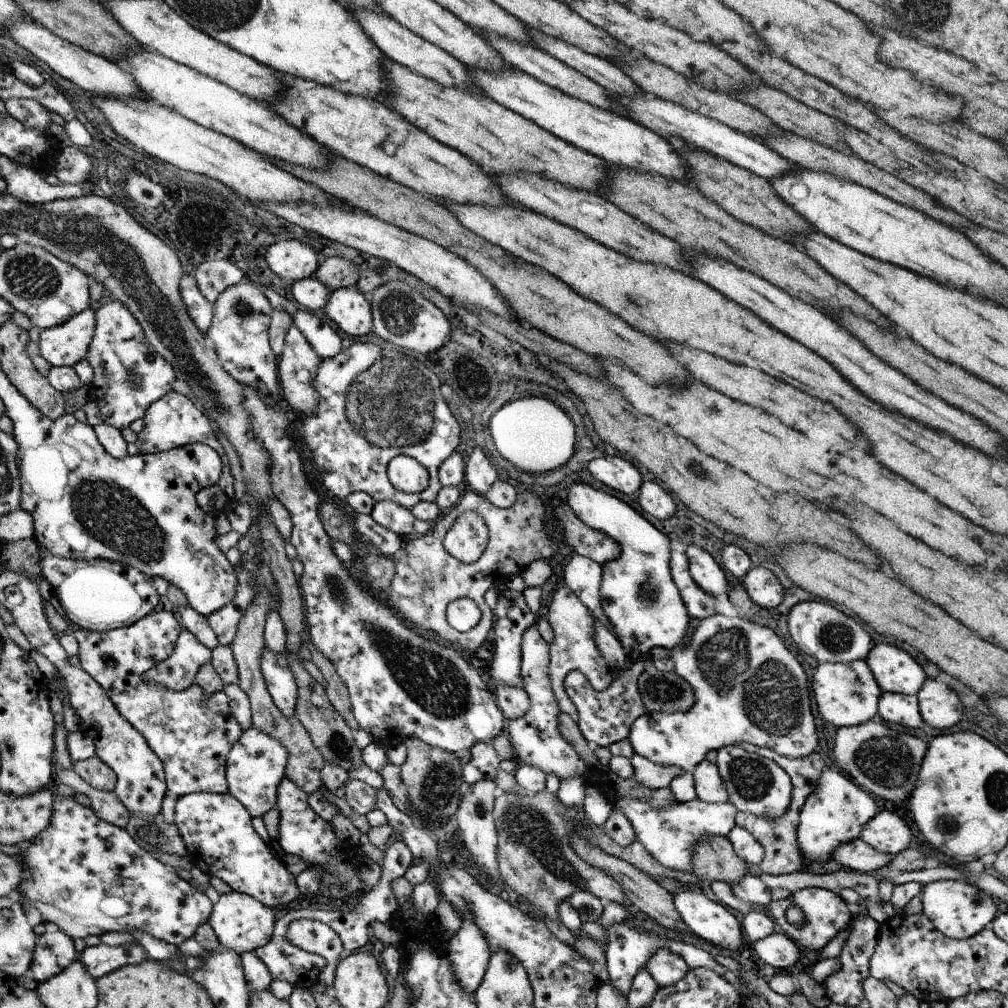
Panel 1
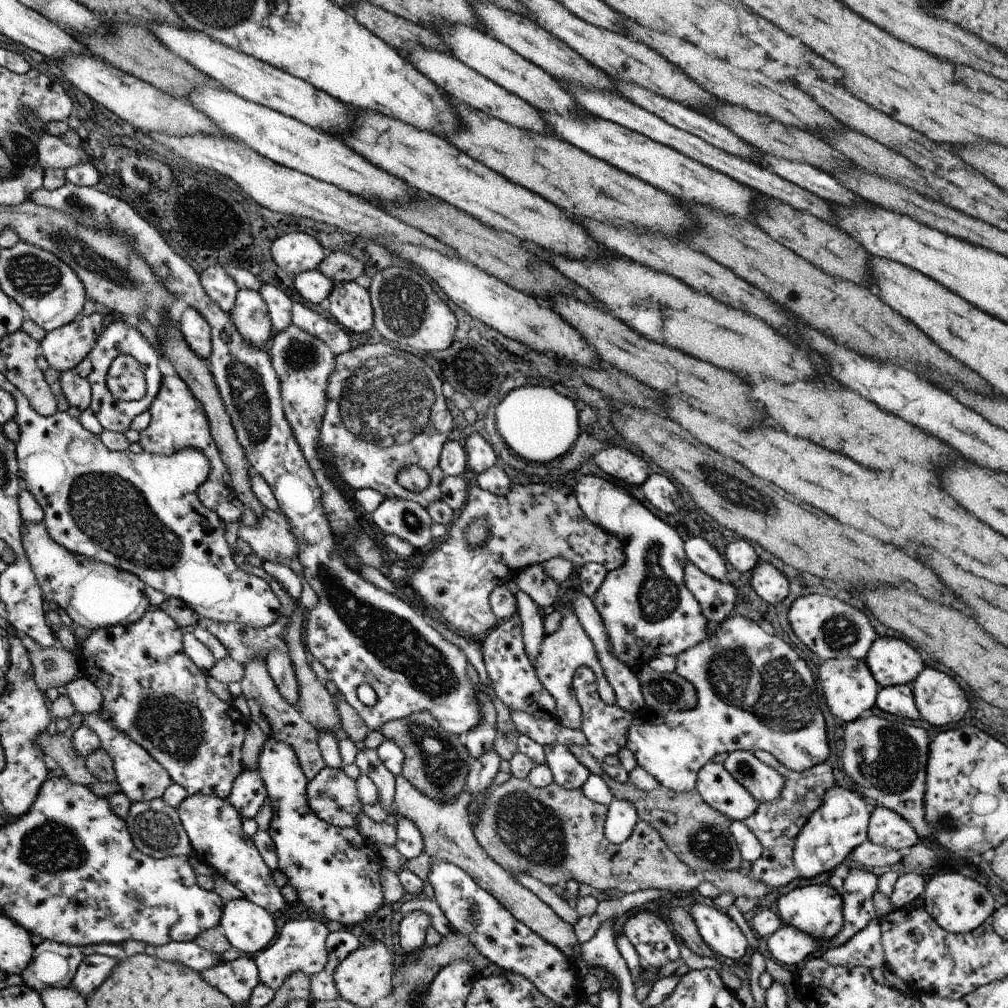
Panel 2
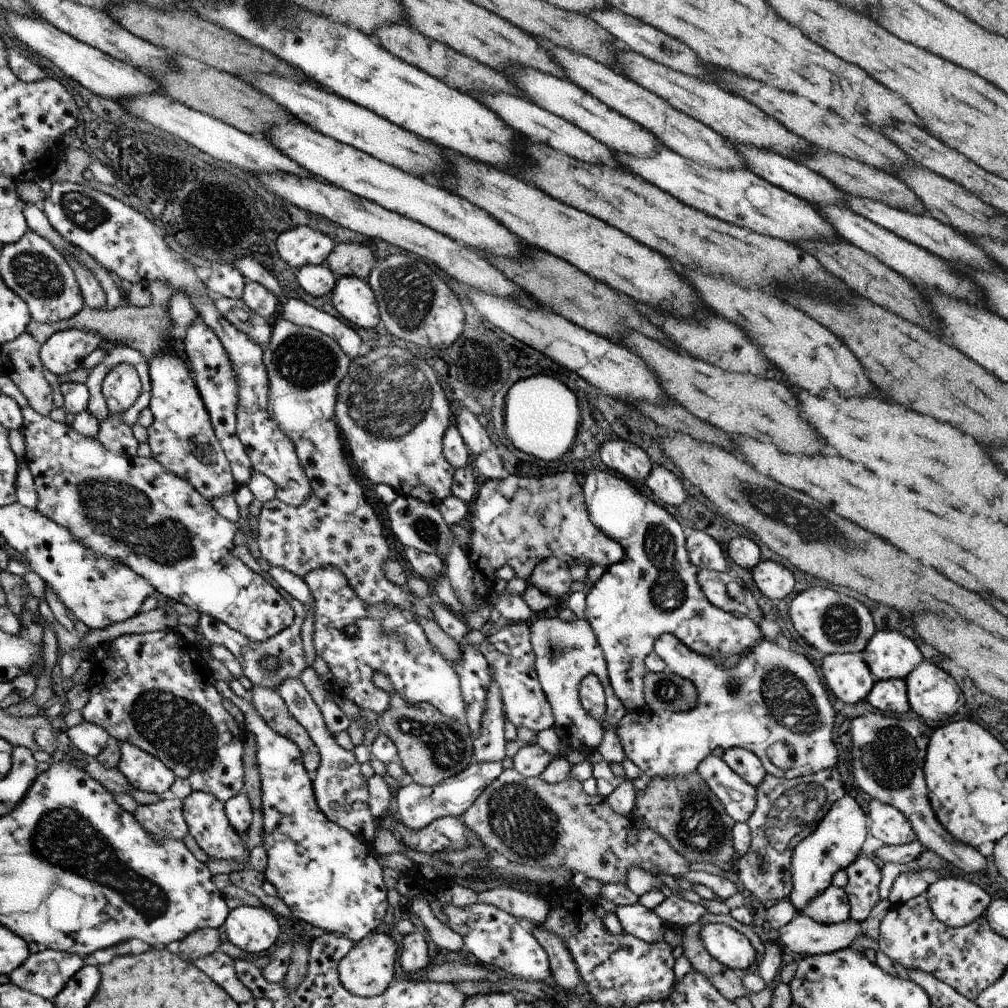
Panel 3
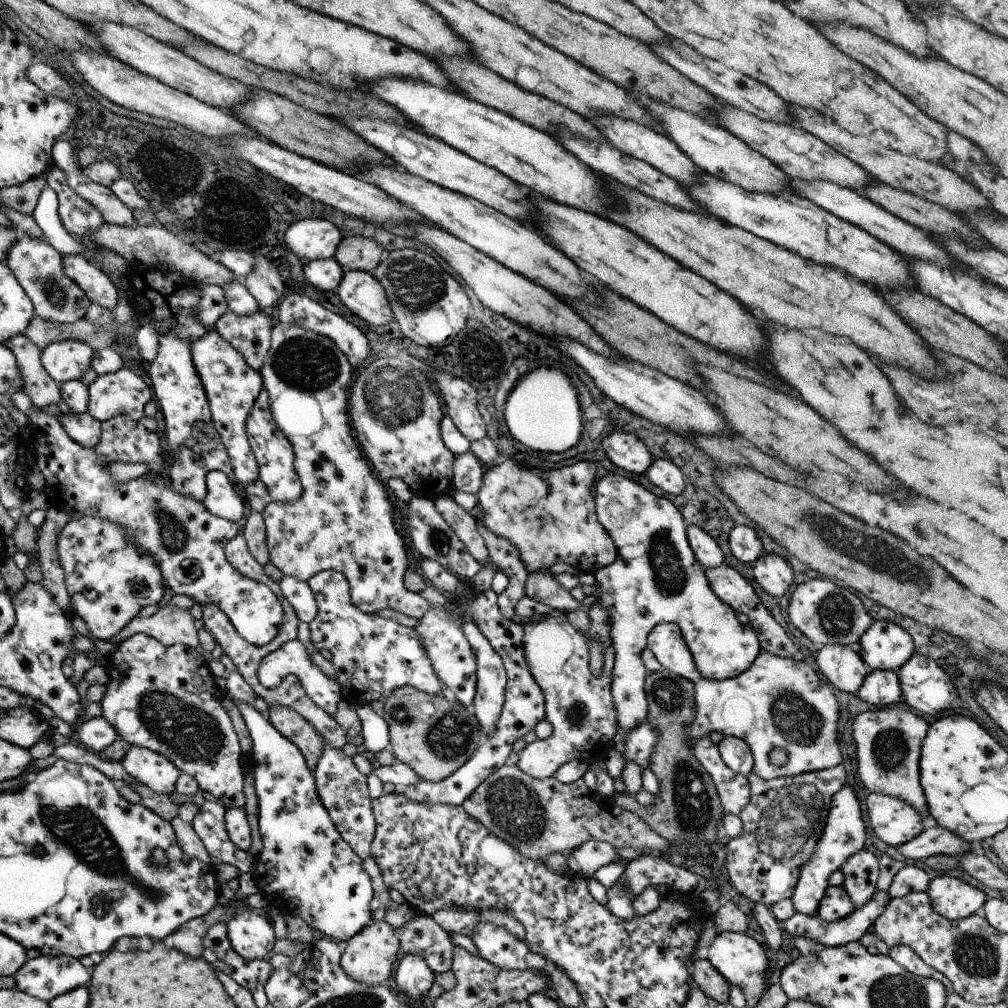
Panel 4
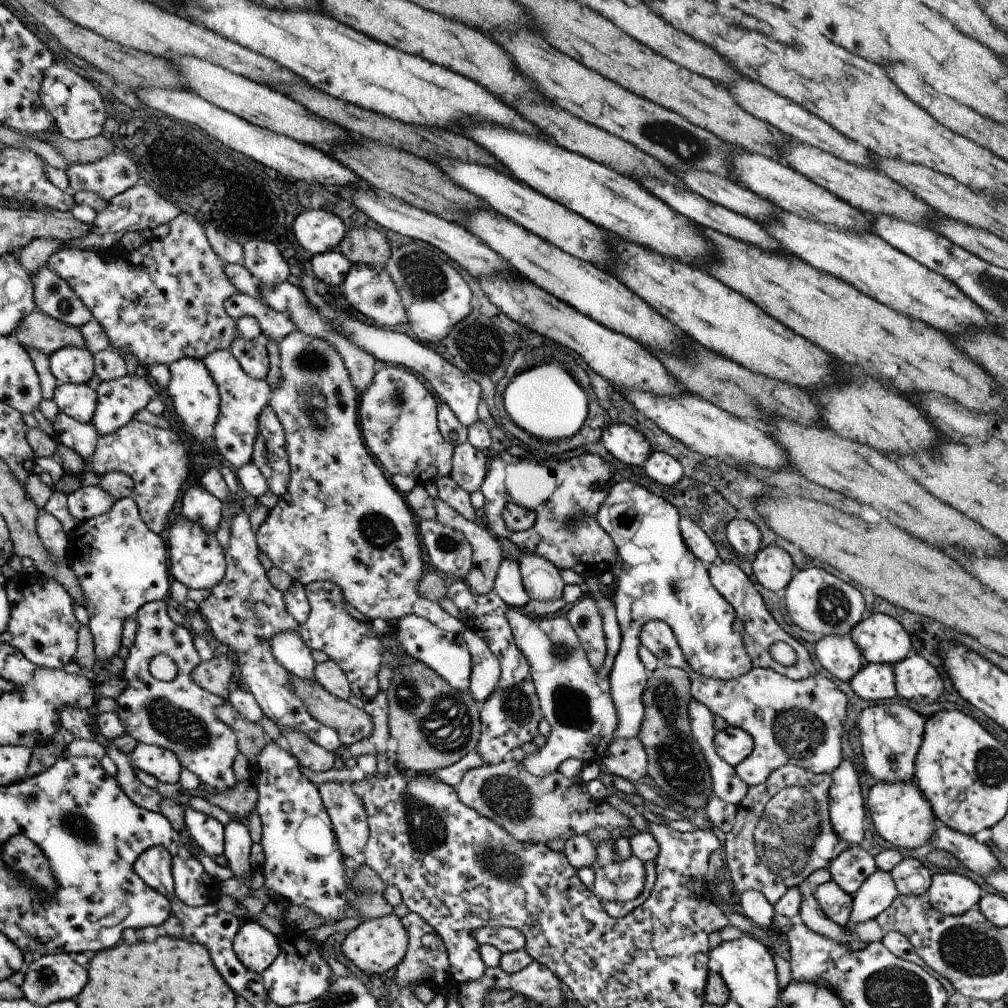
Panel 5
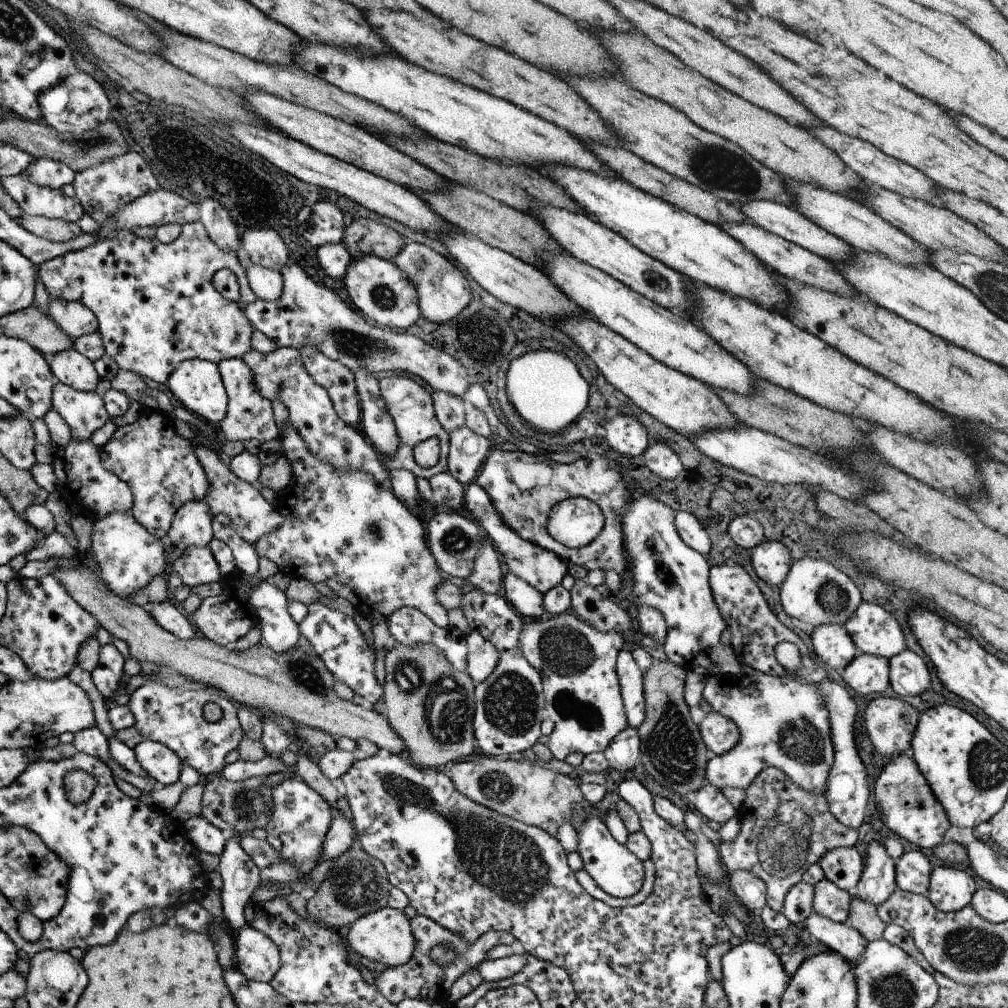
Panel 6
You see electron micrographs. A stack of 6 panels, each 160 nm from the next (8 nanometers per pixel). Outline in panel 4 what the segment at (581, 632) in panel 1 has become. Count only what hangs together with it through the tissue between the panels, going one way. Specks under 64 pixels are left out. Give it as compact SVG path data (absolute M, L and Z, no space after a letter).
M595 603L588 610L591 617L591 626L586 630L595 639L603 644L606 649L604 653L605 663L603 673L595 677L590 672L588 640L584 634L574 629L566 613L559 616L545 617L537 623L522 623L524 629L523 645L525 659L530 667L533 679L541 688L545 698L545 719L550 721L553 731L548 738L538 739L527 744L522 752L519 752L518 768L535 779L547 779L554 776L555 772L571 760L581 760L591 765L602 765L608 756L608 751L613 748L613 736L617 733L617 716L614 701L611 695L611 676L613 664L615 663L615 648L612 647L611 624L609 623L609 612L600 604Z

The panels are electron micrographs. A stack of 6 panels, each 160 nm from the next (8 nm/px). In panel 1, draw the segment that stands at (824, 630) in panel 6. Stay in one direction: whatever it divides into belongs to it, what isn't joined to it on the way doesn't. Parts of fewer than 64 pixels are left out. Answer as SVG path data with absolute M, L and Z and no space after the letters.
M865 660L819 663L813 676L813 691L820 714L838 729L864 724L877 718L878 701L883 693Z

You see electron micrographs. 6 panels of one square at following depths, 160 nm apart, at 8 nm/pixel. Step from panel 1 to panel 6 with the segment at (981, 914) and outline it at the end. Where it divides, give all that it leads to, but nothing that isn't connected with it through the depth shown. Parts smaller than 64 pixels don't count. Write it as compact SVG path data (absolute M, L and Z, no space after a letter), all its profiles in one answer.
M942 865L932 869L927 897L938 910L956 912L970 905L975 890L976 882L966 871Z

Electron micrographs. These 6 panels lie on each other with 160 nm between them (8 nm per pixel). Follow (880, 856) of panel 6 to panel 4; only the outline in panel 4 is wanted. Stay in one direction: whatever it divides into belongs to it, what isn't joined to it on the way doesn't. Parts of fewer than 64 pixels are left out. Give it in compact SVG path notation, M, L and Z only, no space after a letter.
M877 890L875 895L860 908L855 908L846 918L836 922L821 920L817 915L796 913L784 921L784 928L792 936L807 936L824 946L844 946L859 941L873 922L884 912L891 896L887 890Z

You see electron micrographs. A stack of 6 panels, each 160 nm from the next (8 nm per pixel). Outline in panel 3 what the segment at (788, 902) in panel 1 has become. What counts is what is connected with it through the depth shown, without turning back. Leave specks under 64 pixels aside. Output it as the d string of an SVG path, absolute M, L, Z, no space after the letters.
M830 885L824 892L811 899L798 913L809 916L816 922L831 925L850 919L851 906L843 888Z

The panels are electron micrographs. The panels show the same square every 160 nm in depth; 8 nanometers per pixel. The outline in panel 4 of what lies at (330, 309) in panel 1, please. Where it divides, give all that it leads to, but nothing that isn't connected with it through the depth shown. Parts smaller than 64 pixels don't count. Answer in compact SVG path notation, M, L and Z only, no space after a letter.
M345 271L336 292L350 312L380 326L392 322L393 309L384 285L373 274L361 271Z

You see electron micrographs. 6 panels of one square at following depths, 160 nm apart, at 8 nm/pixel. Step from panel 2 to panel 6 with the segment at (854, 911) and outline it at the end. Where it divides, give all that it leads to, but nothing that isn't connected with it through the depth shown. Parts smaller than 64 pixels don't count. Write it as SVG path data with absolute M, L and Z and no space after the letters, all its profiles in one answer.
M838 847L826 851L817 860L825 878L845 891L852 890L860 880L865 867L864 856L854 847Z

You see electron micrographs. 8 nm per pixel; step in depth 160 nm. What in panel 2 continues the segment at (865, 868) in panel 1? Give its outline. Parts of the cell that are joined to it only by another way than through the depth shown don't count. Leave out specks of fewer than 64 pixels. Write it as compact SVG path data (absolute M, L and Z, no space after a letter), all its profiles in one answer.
M868 840L857 846L850 857L864 868L876 868L876 866L884 868L884 866L891 867L900 863L905 855L905 850L888 848Z

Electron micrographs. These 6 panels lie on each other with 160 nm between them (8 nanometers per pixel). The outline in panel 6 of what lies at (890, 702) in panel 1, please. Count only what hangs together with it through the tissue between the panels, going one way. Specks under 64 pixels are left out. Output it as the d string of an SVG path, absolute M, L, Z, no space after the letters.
M860 653L842 670L844 682L858 694L884 692L890 688L889 660L886 657Z

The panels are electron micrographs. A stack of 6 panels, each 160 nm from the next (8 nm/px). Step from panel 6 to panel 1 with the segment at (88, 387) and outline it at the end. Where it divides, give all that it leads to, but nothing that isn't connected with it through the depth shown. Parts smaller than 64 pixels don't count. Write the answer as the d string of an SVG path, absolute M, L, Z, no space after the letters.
M87 308L64 324L40 330L41 355L52 367L73 367L87 358L96 324L96 308Z

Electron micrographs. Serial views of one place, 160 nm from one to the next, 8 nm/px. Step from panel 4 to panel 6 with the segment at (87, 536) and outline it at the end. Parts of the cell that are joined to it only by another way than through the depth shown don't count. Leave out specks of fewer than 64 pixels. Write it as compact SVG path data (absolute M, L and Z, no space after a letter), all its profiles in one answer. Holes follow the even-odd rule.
M130 508L114 509L101 519L94 519L92 532L92 552L97 561L102 581L120 598L134 594L148 585L157 574L164 574L166 556L164 542L146 530ZM110 642L101 646L98 666L91 672L94 686L103 696L108 707L113 703L114 697L120 692L120 680L124 666L123 654Z

